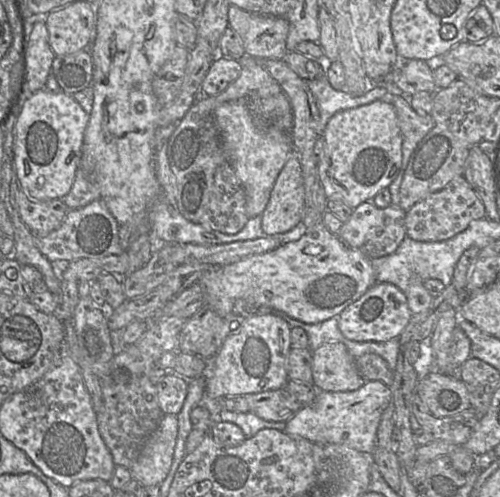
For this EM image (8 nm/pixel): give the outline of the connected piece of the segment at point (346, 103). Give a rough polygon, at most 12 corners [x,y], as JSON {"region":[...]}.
{"region":[[330,61],[324,72],[307,81],[319,111],[317,138],[335,113],[370,104],[388,92],[375,87],[354,96],[331,87],[325,74]]}

